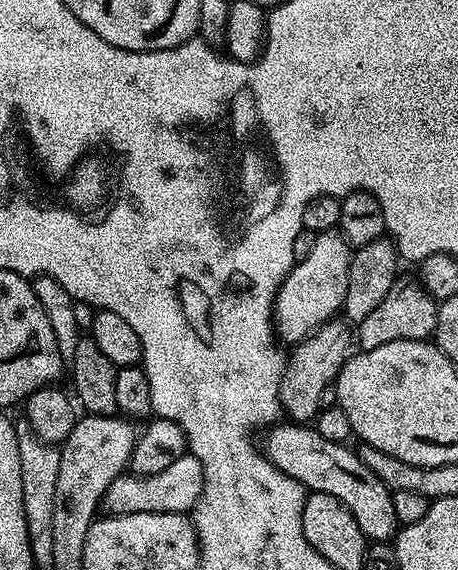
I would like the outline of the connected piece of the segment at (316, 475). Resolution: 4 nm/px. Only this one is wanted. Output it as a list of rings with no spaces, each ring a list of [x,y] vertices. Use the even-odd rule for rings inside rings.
[[[280,423],[266,433],[267,459],[277,466],[277,470],[289,474],[289,478],[299,481],[311,492],[333,494],[333,498],[341,501],[353,518],[357,518],[357,526],[361,526],[368,541],[390,541],[401,527],[397,510],[393,508],[392,491],[381,478],[377,478],[377,474],[373,474],[373,470],[369,470],[369,466],[365,466],[365,462],[361,462],[358,451],[350,452],[347,444],[321,438],[319,431],[306,423],[286,423]]]

